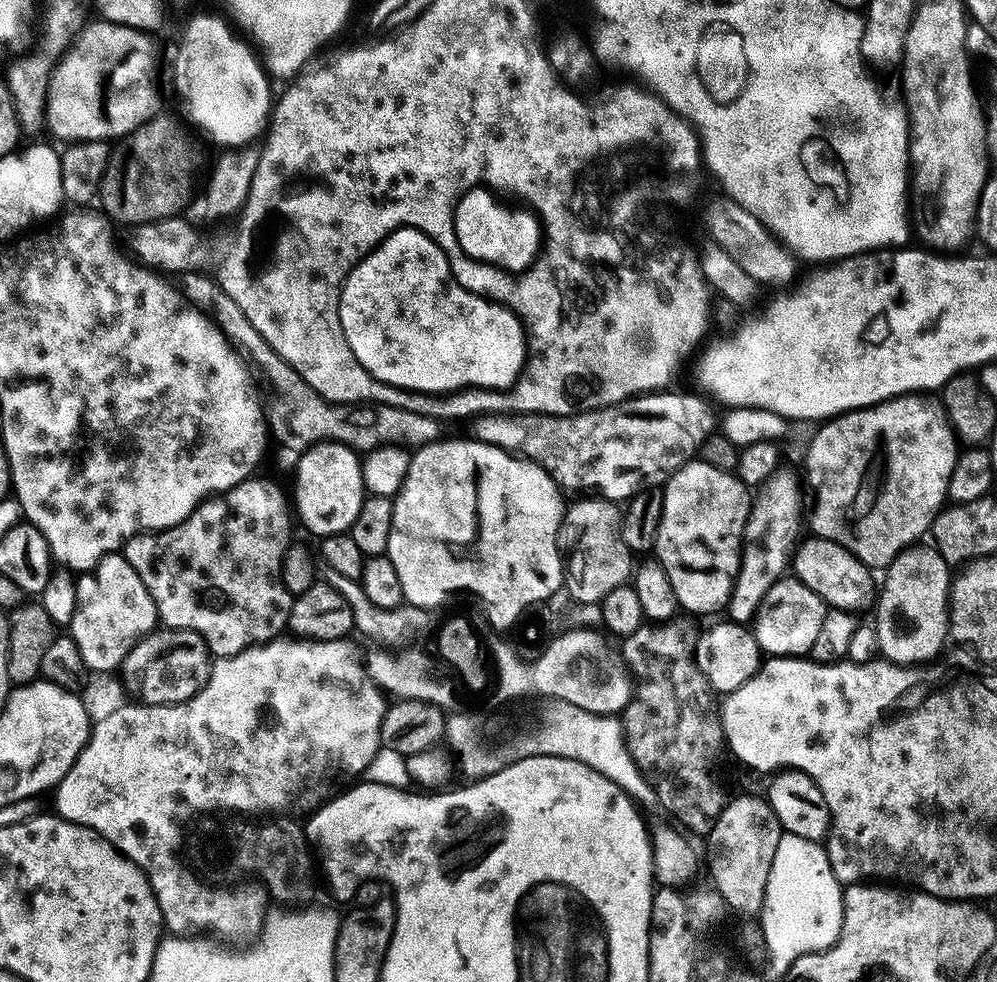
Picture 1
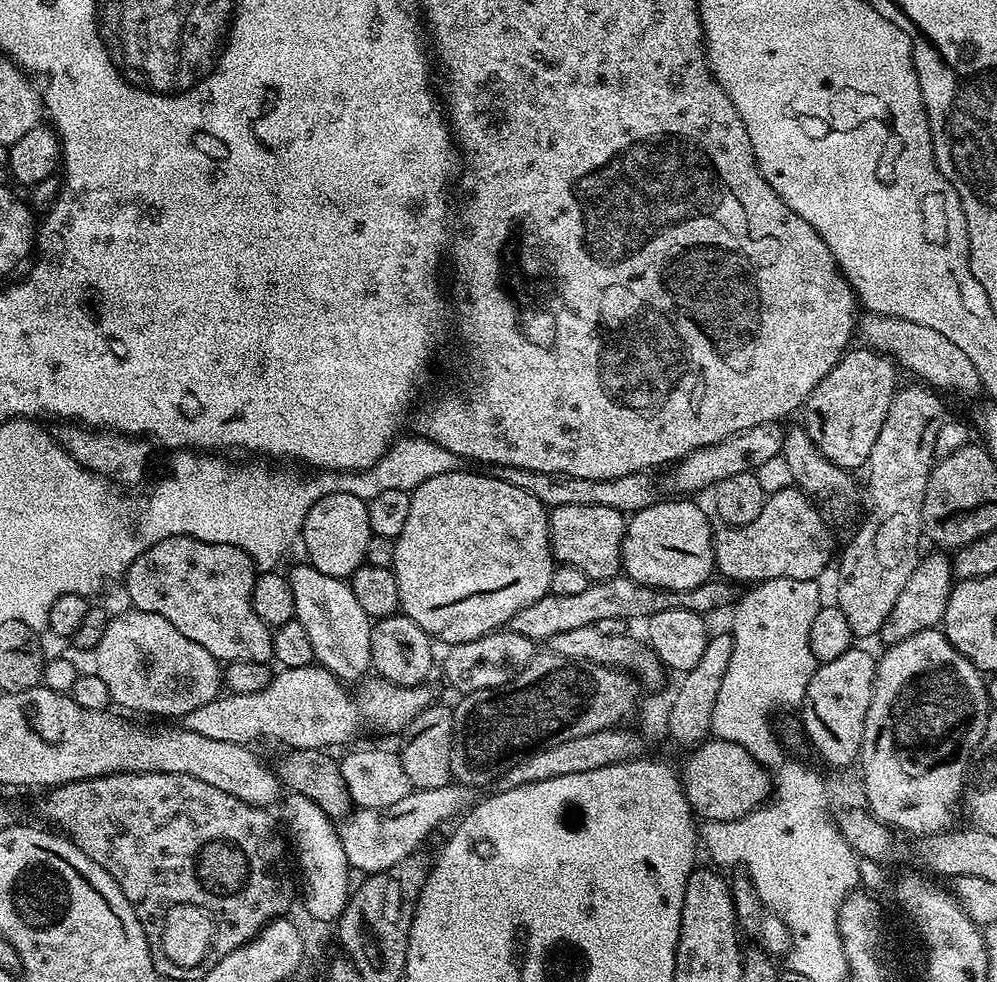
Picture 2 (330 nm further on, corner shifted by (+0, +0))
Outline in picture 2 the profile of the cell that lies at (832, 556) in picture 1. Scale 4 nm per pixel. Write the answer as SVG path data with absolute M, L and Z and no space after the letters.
M617 574L609 580L597 580L585 583L585 588L577 592L568 592L565 596L549 594L527 604L518 613L520 632L528 640L544 642L560 631L573 630L579 627L600 626L603 620L637 620L643 621L653 616L658 610L685 608L701 614L709 614L715 608L724 608L733 603L733 585L720 578L709 579L707 584L692 588L688 592L671 592L665 588L651 588L631 580L629 576Z

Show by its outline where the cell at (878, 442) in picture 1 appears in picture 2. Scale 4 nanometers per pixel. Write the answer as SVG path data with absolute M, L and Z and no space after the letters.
M783 488L765 499L761 512L748 525L721 527L714 536L714 568L725 581L737 585L755 586L762 580L794 578L795 580L816 580L824 572L832 556L832 536L824 525L821 509L799 488Z

